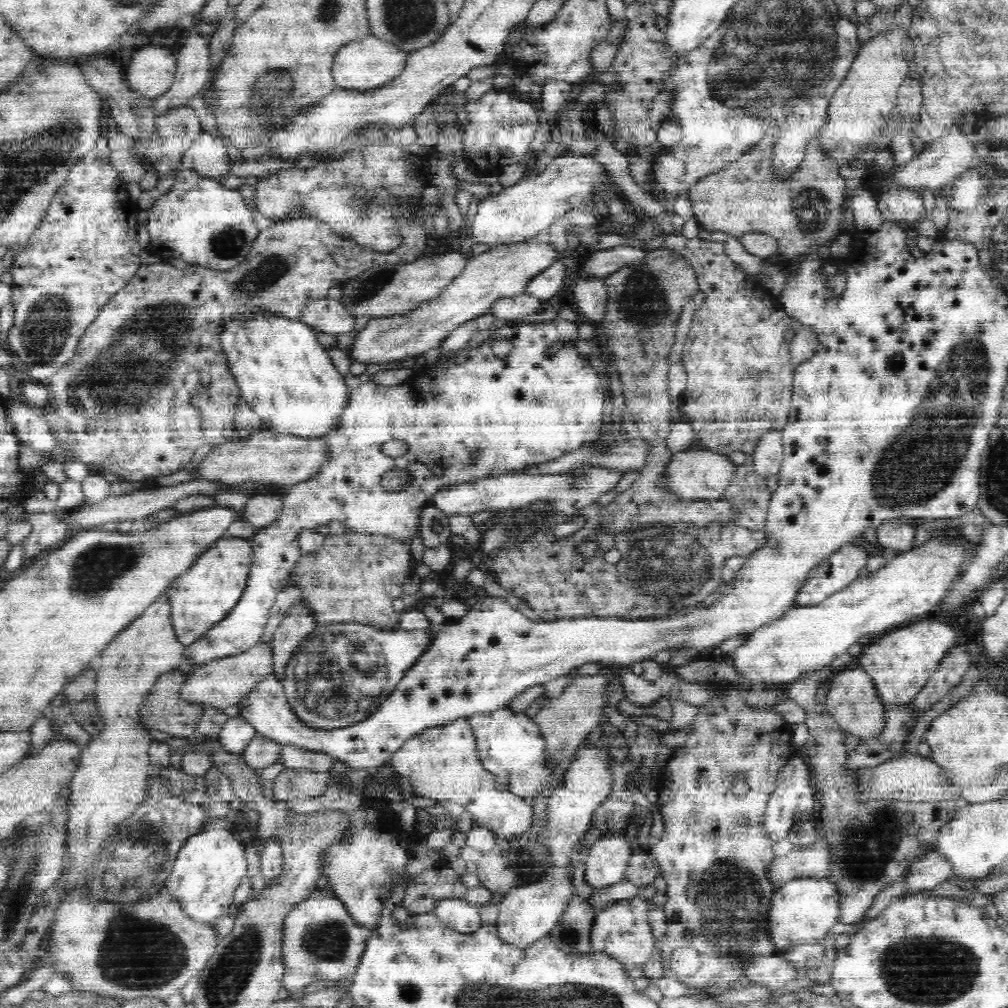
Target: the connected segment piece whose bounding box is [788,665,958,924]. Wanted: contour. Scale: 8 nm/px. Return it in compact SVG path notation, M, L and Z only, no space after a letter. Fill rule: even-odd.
M831 666L806 673L794 682L788 684L789 696L796 699L798 704L806 709L806 726L809 730L809 739L804 746L797 748L807 757L812 773L812 785L817 794L817 810L815 811L815 829L818 830L818 839L829 856L829 867L825 874L825 881L834 885L838 898L838 923L857 924L866 919L872 909L876 897L894 882L916 859L924 856L938 840L938 832L945 824L954 818L958 807L932 806L924 801L914 804L910 801L892 799L890 797L859 798L861 786L858 786L854 778L857 769L848 766L846 749L843 743L843 730L836 720L827 713L825 705L816 703L818 688L825 686L833 672Z

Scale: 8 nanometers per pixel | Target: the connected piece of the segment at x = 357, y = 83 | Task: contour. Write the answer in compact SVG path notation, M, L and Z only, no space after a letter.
M366 36L362 40L356 39L338 50L334 64L332 64L332 76L334 76L337 89L364 93L379 88L396 78L405 67L408 55L409 53L393 42L375 36Z

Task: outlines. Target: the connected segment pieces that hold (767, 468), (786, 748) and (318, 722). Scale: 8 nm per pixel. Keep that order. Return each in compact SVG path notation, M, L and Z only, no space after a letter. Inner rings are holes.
M780 433L766 434L749 456L753 474L760 478L778 475L784 454Z
M710 672L706 676L702 676L700 680L690 681L692 684L702 685L707 689L707 698L700 704L694 705L696 708L696 714L692 718L692 722L688 725L688 734L686 734L686 740L682 746L672 749L673 754L660 768L658 774L658 787L655 789L657 795L657 803L662 812L662 818L664 818L664 834L658 841L658 844L654 844L652 851L648 852L649 855L656 860L660 867L661 876L667 882L666 904L663 908L665 918L667 920L666 935L660 942L660 954L662 956L662 964L664 967L664 977L675 979L674 974L670 972L668 968L668 960L670 960L670 954L676 952L676 950L682 950L682 948L694 948L700 956L702 961L702 969L698 975L693 977L684 978L684 983L700 982L714 980L714 976L722 974L722 972L728 972L732 979L740 979L740 970L743 966L752 960L754 956L768 956L777 953L772 949L772 946L768 943L768 938L765 937L765 911L768 910L768 902L771 892L775 890L771 886L769 880L765 878L765 866L770 862L773 857L772 853L772 837L765 831L763 827L763 812L766 801L772 791L776 788L777 783L777 770L784 766L784 763L793 755L795 747L792 743L792 734L794 734L794 723L790 723L784 719L781 712L778 709L772 709L772 707L754 707L748 705L748 699L746 699L746 692L748 691L748 685L745 680L739 675L740 679L728 680L728 678L720 678L718 672ZM738 776L744 776L748 784L748 792L741 795L732 793L731 788L734 784L734 780ZM688 928L694 931L694 936L691 939L684 938L684 931Z
M356 621L344 622L342 626L323 625L314 628L286 666L284 698L289 702L296 719L309 729L326 733L346 730L372 717L380 703L384 702L384 697L394 690L426 645L427 629L411 631L397 627L384 630Z

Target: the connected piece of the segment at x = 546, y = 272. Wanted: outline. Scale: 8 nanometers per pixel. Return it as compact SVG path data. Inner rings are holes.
M556 261L532 276L526 282L522 294L533 296L538 300L548 300L562 289L565 278L566 266L561 261Z

